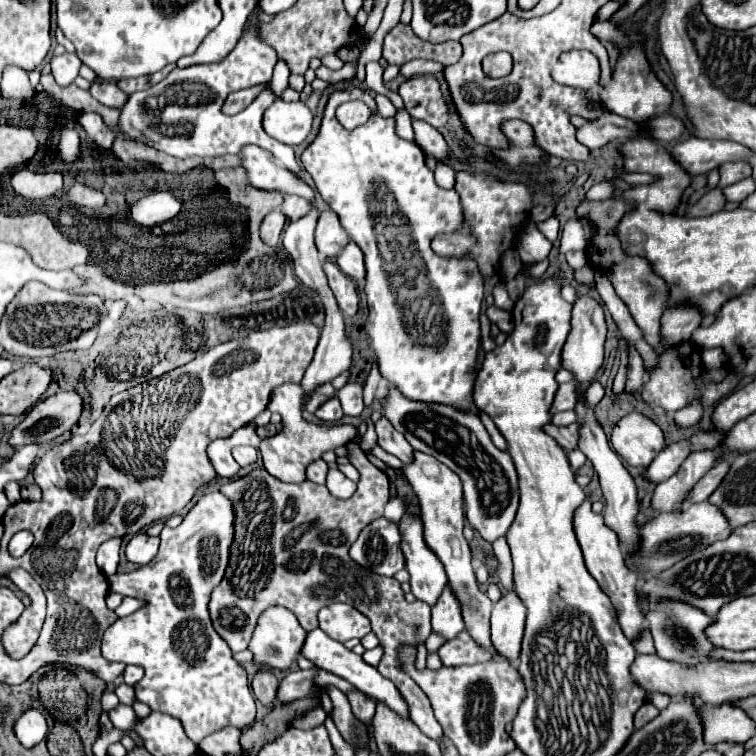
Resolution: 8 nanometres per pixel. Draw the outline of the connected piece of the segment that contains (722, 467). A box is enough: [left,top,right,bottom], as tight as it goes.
[689,460,729,504]

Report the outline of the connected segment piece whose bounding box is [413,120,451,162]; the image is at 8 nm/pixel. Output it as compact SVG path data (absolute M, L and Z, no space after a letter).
M413 120L413 130L415 130L415 142L421 146L425 154L431 154L439 162L451 158L451 148L445 144L445 138L433 126L421 120Z

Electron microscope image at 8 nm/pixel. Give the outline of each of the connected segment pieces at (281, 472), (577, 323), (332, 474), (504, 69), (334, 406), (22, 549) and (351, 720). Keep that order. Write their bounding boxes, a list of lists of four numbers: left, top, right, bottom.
[[259,384,357,482],[563,294,607,392],[327,468,355,500],[483,52,513,78],[315,398,343,422],[9,531,34,557],[325,686,367,742]]

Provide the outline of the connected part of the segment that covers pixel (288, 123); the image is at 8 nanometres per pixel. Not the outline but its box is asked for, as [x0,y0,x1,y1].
[263,100,313,146]

